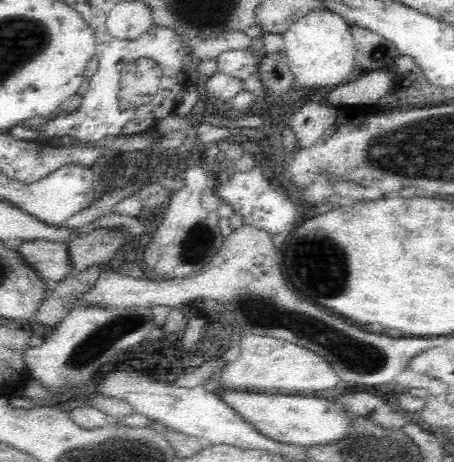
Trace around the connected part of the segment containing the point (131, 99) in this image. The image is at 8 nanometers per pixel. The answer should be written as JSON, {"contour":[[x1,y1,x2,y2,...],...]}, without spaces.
{"contour":[[139,58,120,71,118,106,123,111,135,110,149,104,162,87,161,66,152,59]]}

